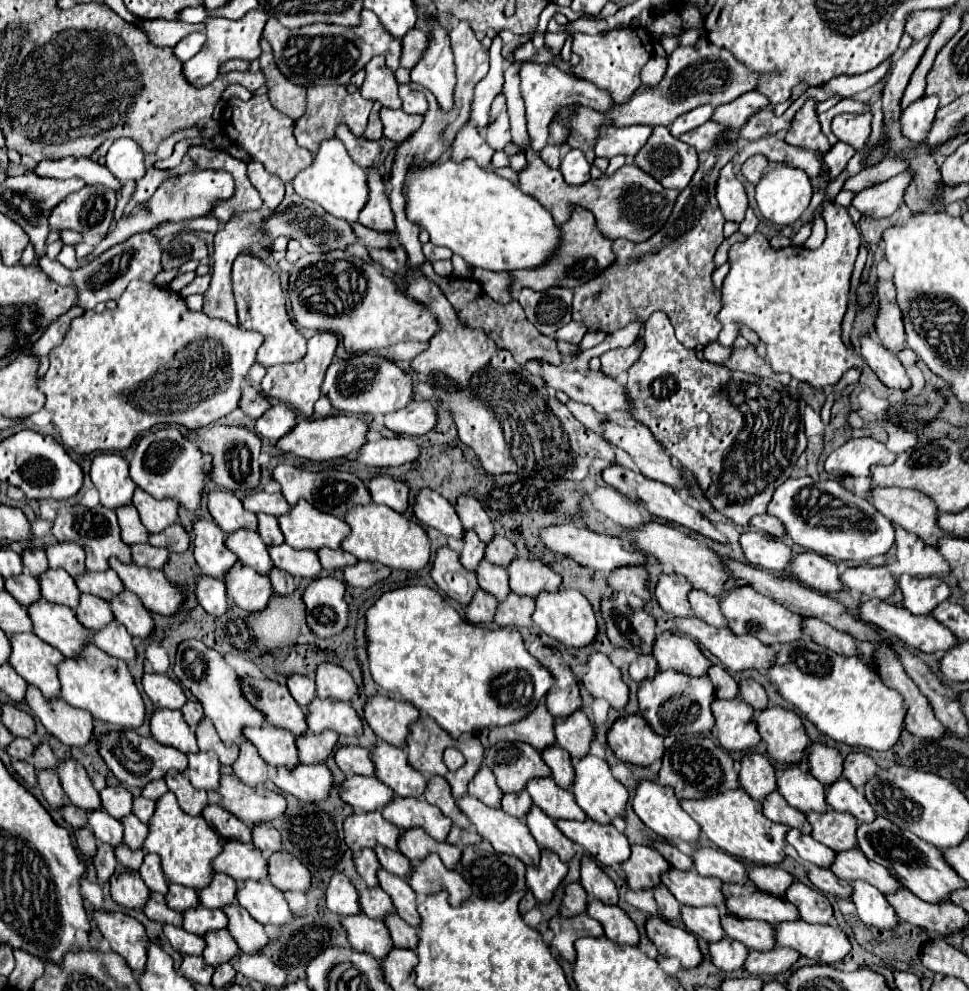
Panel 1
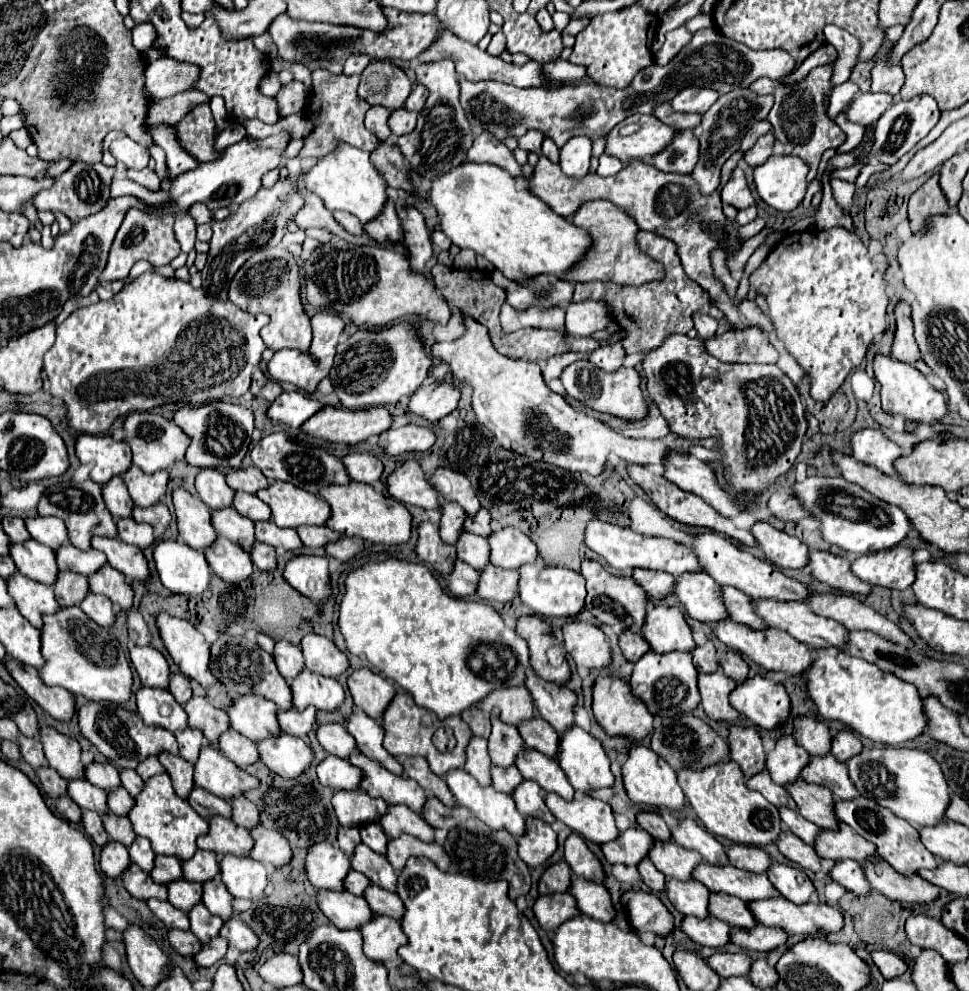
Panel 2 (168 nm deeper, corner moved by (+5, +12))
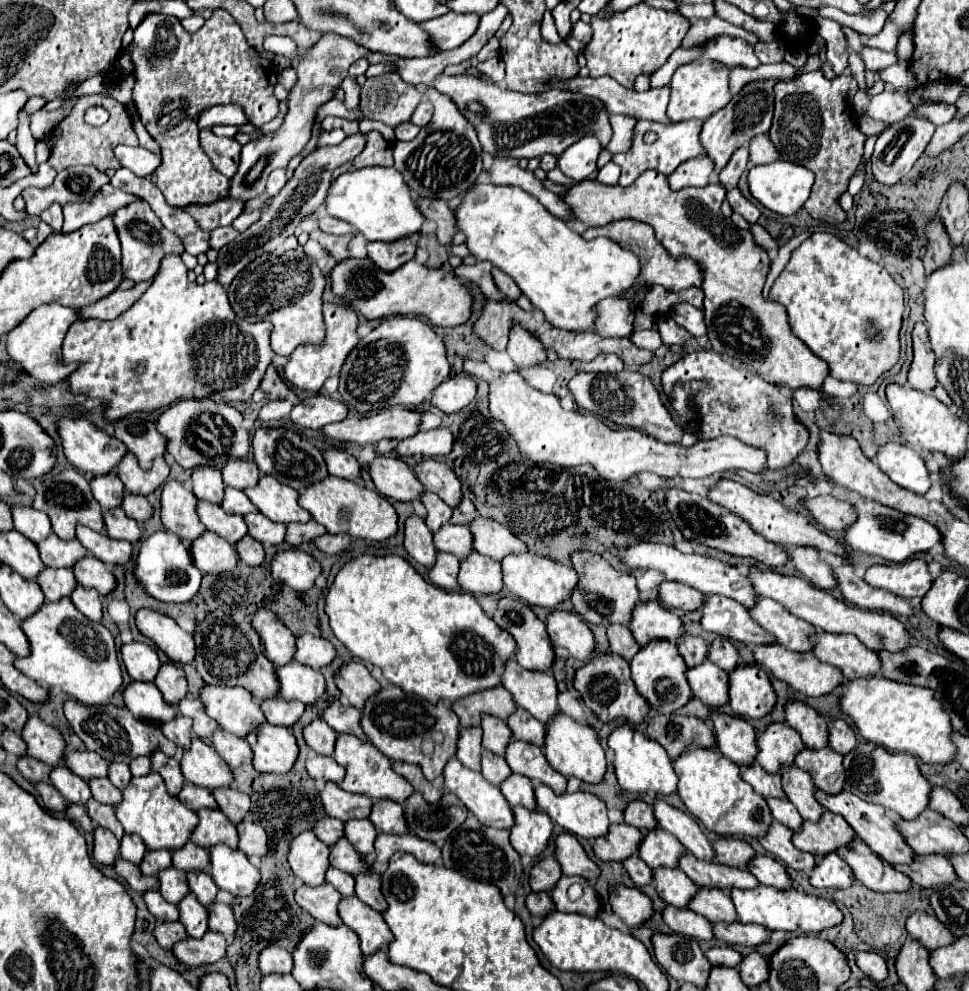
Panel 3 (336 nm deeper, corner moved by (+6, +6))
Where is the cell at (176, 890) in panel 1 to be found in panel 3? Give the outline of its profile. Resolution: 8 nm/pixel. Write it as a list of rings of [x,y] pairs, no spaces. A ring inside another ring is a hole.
[[[147,850],[143,856],[139,868],[143,874],[155,876],[159,870],[165,870],[171,866],[171,852],[169,850]]]

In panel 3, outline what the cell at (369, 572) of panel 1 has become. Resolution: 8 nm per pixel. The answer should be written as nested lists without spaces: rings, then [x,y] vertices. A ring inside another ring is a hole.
[[[329,532],[323,536],[317,536],[313,540],[313,544],[325,554],[337,554],[337,552],[345,550],[349,546],[349,542],[351,542],[351,538],[347,534],[329,534]]]

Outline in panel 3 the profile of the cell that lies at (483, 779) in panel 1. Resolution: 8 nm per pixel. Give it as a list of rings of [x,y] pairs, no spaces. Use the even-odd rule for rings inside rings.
[[[469,726],[461,728],[459,742],[457,742],[457,758],[461,760],[463,766],[479,770],[481,768],[481,728],[479,726]]]

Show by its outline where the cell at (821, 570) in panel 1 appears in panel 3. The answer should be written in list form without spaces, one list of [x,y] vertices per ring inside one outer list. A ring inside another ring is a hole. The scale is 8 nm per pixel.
[[[851,564],[835,568],[835,578],[839,578],[839,590],[849,604],[855,604],[859,608],[869,608],[869,610],[883,610],[899,616],[913,614],[909,600],[895,596],[889,590],[869,586],[863,578],[855,576]]]

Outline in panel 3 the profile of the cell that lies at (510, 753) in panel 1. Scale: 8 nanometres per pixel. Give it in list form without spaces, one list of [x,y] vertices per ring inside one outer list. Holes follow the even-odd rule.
[[[483,714],[481,716],[481,728],[483,728],[483,748],[503,756],[505,754],[505,746],[513,738],[507,722],[497,718],[497,716]]]

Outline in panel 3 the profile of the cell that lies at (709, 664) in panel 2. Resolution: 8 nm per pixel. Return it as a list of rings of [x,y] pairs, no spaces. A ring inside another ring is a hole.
[[[683,634],[677,640],[677,648],[679,648],[679,654],[683,656],[683,660],[685,660],[687,666],[697,666],[703,660],[707,660],[707,644],[699,636]]]

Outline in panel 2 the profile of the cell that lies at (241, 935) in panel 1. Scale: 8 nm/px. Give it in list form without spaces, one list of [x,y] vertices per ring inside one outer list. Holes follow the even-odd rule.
[[[208,880],[204,884],[204,896],[202,896],[204,906],[214,914],[220,916],[222,920],[230,920],[232,916],[238,916],[240,912],[234,910],[232,906],[232,896],[228,888],[222,884],[222,880]]]

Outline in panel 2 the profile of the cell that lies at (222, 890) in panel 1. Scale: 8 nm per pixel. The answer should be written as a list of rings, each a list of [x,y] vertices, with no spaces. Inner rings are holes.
[[[198,850],[192,860],[182,862],[182,872],[184,872],[184,880],[188,882],[204,884],[208,880],[214,880],[220,874],[218,856],[208,850]]]

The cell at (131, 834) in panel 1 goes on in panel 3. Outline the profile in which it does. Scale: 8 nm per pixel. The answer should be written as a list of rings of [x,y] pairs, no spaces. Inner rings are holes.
[[[91,778],[89,782],[89,788],[91,788],[91,794],[95,800],[103,802],[103,804],[111,804],[115,806],[119,800],[121,800],[121,790],[115,788],[109,778]]]

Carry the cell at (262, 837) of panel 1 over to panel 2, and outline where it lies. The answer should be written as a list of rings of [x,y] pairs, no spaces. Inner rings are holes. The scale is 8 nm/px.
[[[238,796],[232,800],[232,806],[234,806],[234,816],[232,820],[248,830],[256,828],[260,824],[260,810],[244,796]]]

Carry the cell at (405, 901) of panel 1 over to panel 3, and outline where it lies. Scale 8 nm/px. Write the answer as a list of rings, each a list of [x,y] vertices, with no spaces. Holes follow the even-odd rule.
[[[339,838],[331,846],[329,862],[331,862],[331,866],[335,866],[339,870],[345,870],[349,874],[361,874],[361,872],[367,870],[367,864],[359,858],[357,850],[353,850],[353,846],[349,846],[349,842],[345,838]]]

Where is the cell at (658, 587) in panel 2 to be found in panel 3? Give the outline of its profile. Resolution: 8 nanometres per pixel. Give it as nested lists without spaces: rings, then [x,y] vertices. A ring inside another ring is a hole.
[[[663,582],[659,586],[659,596],[671,610],[701,610],[705,602],[705,596],[699,590],[693,590],[681,582]]]

